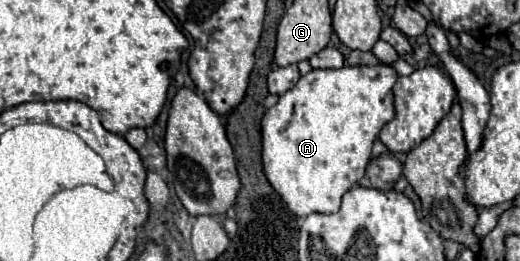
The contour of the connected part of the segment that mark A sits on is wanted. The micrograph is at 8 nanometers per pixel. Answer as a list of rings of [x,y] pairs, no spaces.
[[[342,66],[336,70],[310,70],[292,90],[280,96],[278,104],[262,118],[262,162],[264,174],[296,216],[312,212],[332,214],[340,210],[340,200],[366,172],[374,138],[394,118],[392,88],[398,74],[392,66]]]

